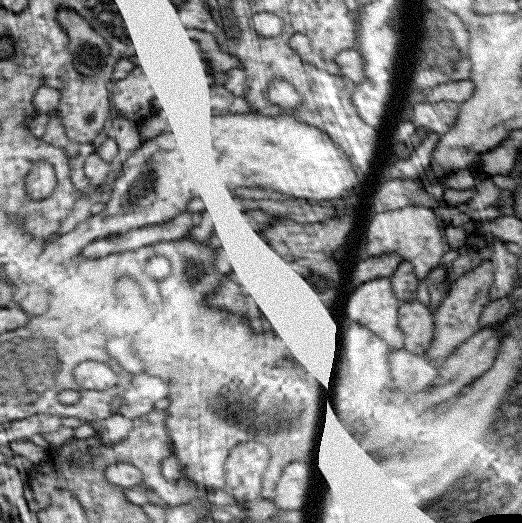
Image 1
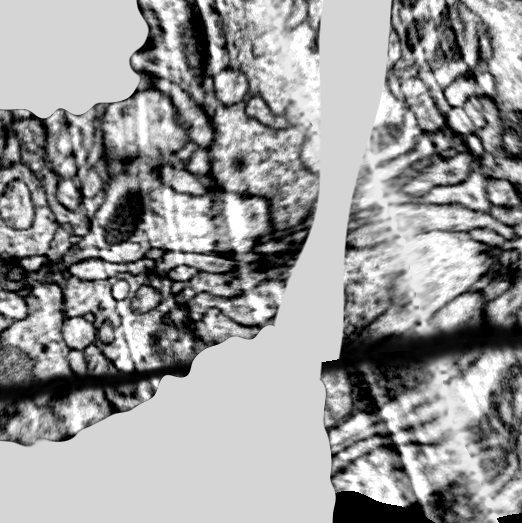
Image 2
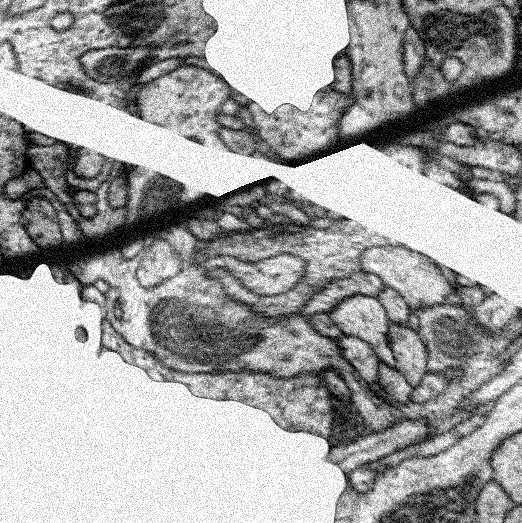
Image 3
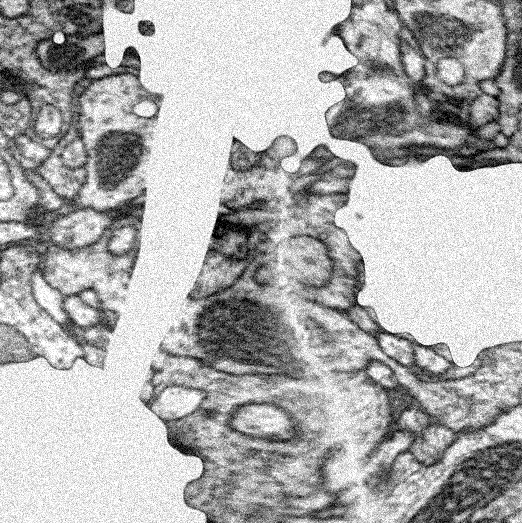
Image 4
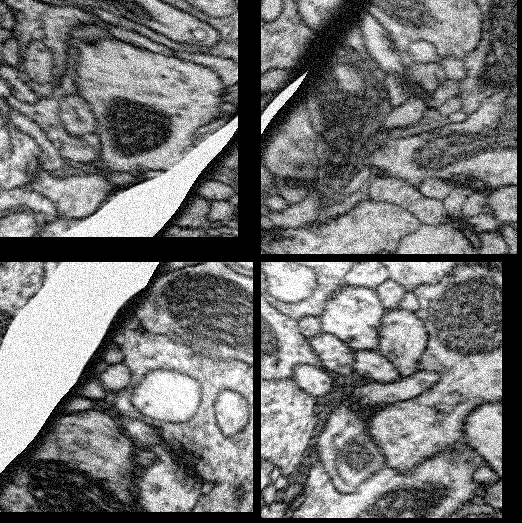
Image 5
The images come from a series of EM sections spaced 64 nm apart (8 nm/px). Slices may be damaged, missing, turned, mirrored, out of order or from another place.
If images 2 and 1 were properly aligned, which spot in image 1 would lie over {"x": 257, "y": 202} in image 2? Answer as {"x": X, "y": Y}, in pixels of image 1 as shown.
{"x": 319, "y": 142}

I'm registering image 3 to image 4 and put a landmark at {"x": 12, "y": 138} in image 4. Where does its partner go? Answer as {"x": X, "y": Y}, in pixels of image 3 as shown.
{"x": 54, "y": 182}

